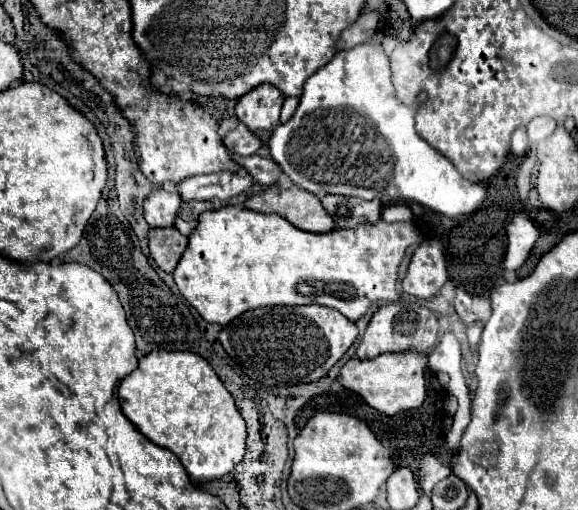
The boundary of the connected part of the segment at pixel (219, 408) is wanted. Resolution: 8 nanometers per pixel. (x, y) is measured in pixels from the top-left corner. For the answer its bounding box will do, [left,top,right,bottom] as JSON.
[118,351,246,481]

